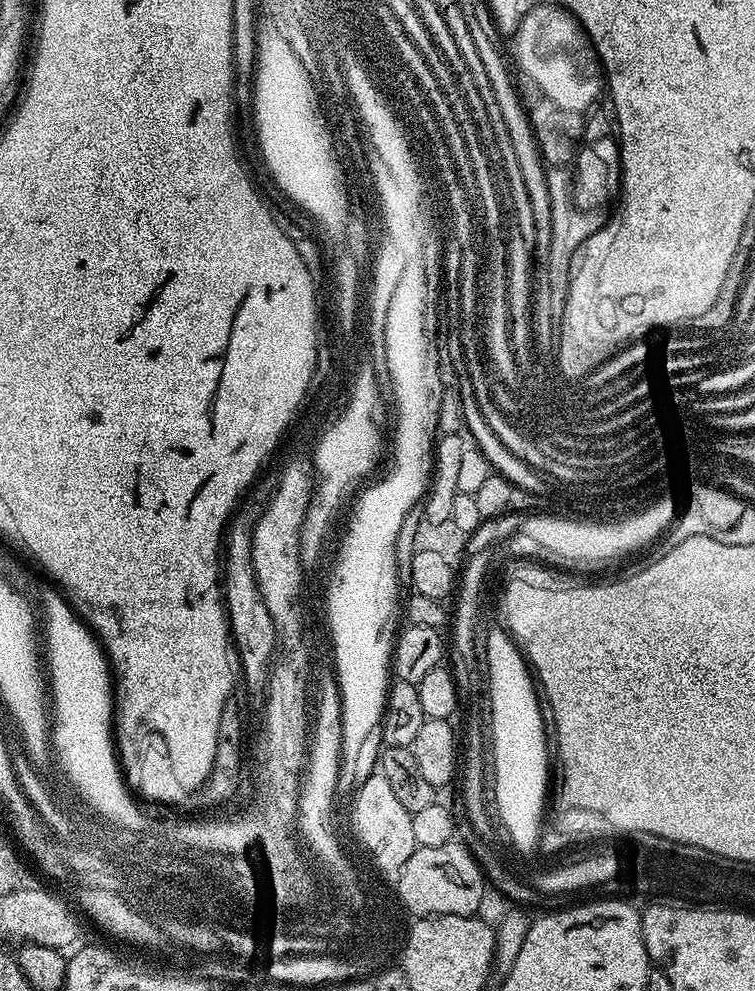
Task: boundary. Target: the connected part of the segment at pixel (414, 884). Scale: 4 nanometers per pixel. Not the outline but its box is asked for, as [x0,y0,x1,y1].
[397,842,486,918]

